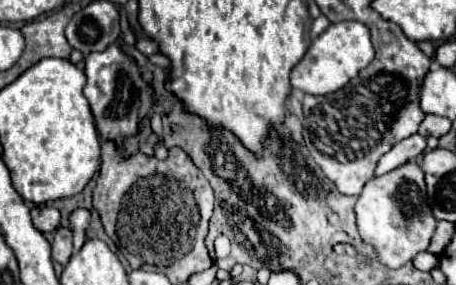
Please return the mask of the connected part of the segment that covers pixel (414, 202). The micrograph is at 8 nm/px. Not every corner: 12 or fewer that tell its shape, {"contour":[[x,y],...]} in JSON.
{"contour":[[406,162],[358,196],[360,236],[400,268],[438,222],[422,168]]}

